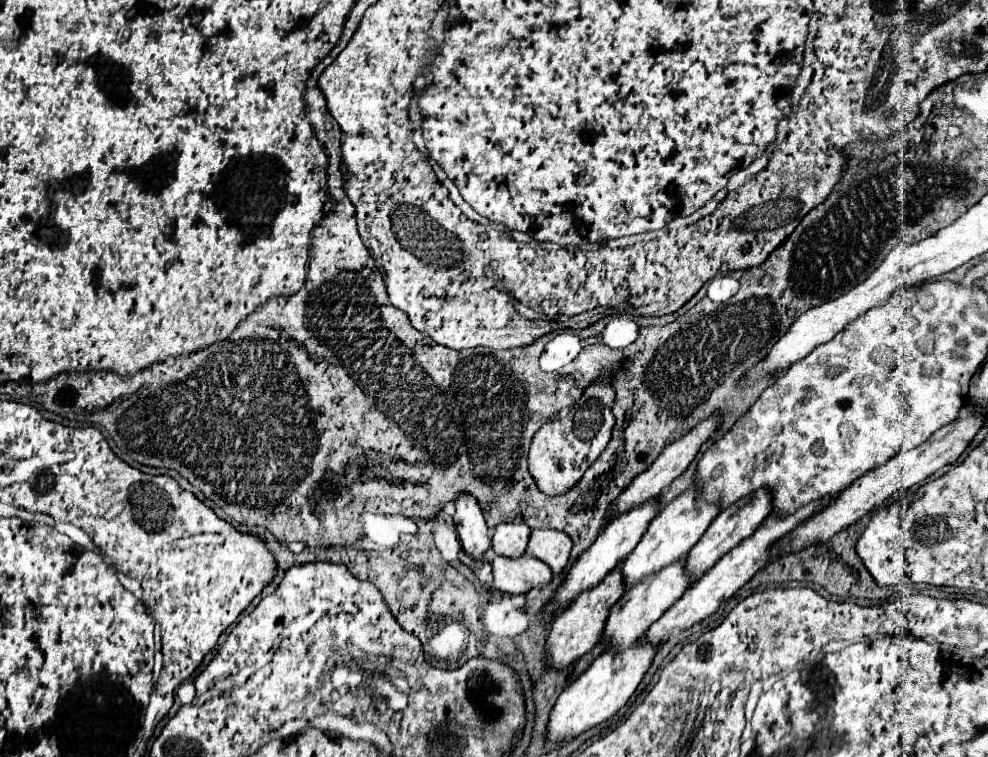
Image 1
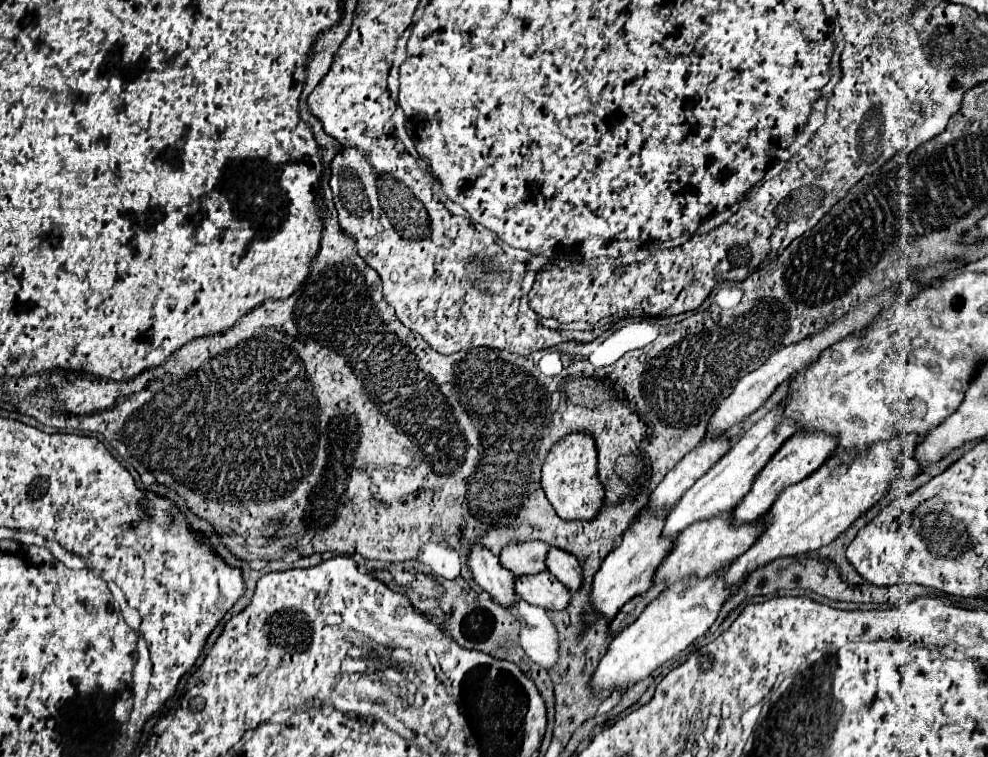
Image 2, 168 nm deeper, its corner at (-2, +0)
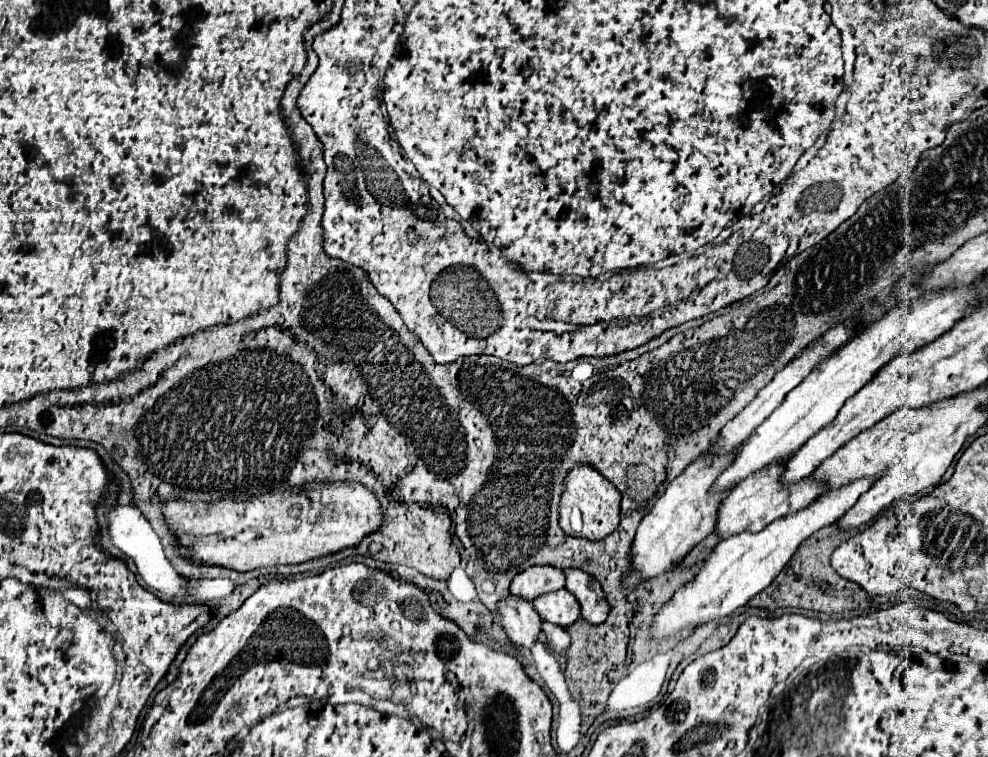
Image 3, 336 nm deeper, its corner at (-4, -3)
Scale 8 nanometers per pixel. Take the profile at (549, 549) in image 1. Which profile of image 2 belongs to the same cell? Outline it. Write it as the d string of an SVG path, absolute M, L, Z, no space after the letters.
M550 547L548 557L546 557L548 571L562 583L566 585L572 593L576 593L582 587L582 567L578 559L562 549Z

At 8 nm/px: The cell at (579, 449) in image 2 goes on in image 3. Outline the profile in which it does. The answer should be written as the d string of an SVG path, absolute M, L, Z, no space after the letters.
M576 464L564 480L564 492L560 498L560 528L570 536L600 540L608 536L620 522L620 492L590 464Z

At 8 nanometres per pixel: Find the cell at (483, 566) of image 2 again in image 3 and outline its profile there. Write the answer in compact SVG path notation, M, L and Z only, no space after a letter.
M508 594L506 600L498 602L496 608L508 638L518 646L530 648L542 630L542 618L532 604L520 596Z

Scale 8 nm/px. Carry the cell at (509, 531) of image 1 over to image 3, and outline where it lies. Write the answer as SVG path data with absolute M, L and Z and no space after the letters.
M542 564L542 566L530 566L524 572L518 572L510 584L510 592L514 596L534 600L540 594L564 588L564 584L566 584L566 578L562 578L560 568Z

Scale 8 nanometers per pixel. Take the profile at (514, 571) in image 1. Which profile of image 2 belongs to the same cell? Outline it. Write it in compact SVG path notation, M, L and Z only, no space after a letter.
M550 571L534 577L518 577L516 595L530 605L550 611L562 611L570 603L570 591Z

